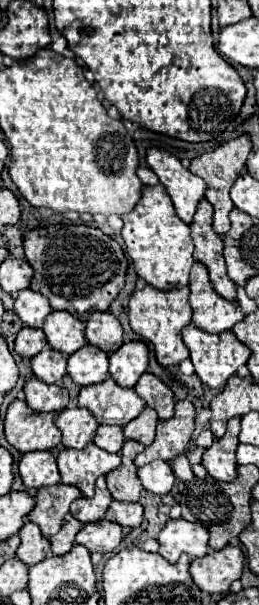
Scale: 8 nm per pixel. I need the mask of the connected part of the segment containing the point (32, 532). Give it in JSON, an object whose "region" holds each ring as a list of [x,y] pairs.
{"region":[[[27,522],[27,524],[19,530],[19,536],[21,536],[21,544],[19,544],[19,548],[17,548],[17,558],[23,560],[25,564],[33,566],[33,564],[41,562],[43,558],[51,556],[49,538],[41,536],[41,530],[37,528],[37,524]]]}

